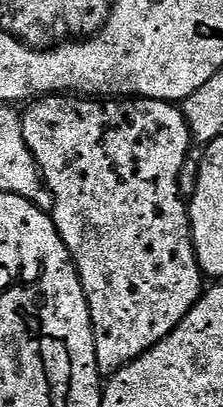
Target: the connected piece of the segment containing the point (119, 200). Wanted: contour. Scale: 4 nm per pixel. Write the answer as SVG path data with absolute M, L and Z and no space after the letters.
M47 95L31 100L21 110L24 141L35 155L39 171L54 197L52 216L84 287L86 301L90 305L90 322L94 328L96 343L96 363L103 378L109 379L119 373L124 366L143 357L152 347L156 347L192 311L198 298L204 292L204 274L198 268L198 256L194 250L190 211L187 198L182 197L182 185L178 176L186 165L192 138L190 124L184 119L181 108L169 101L153 101L150 97L137 99L87 99L82 95Z

